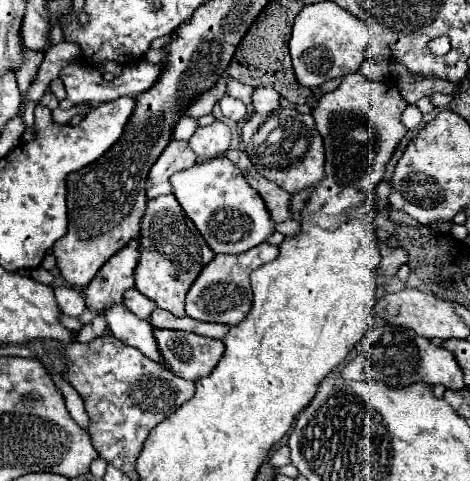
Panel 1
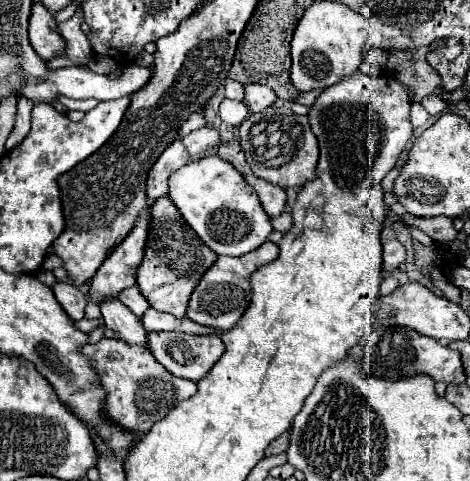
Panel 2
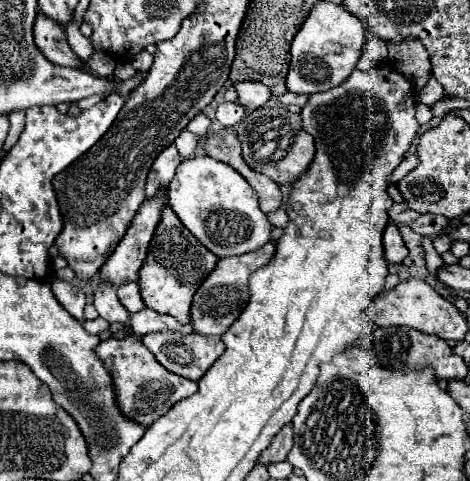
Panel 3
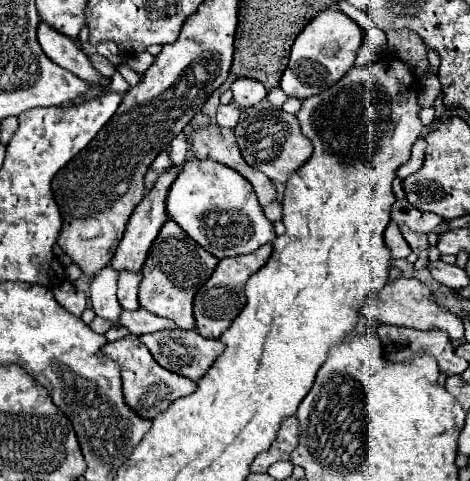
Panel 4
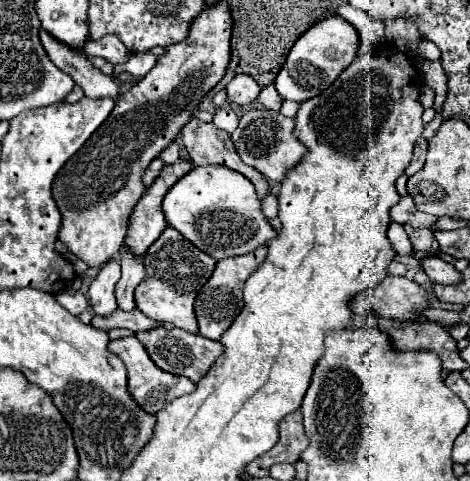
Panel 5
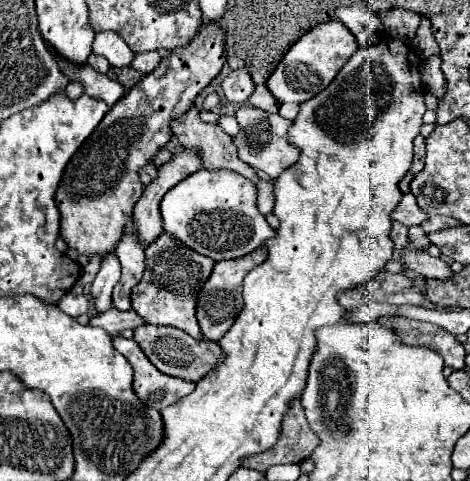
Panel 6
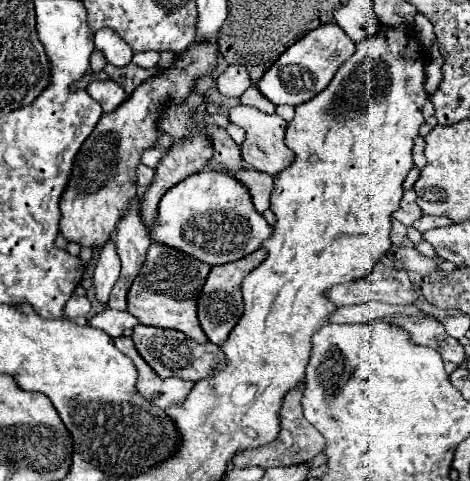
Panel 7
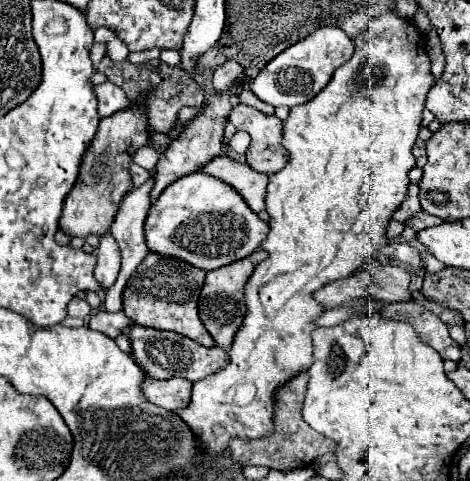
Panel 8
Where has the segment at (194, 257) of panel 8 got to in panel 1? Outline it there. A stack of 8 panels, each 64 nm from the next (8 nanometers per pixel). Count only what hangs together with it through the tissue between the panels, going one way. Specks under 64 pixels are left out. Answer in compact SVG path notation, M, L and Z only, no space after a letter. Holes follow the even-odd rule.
M226 156L204 160L196 168L176 172L172 176L172 192L180 206L194 220L196 228L216 254L242 254L266 242L274 232L274 222L260 194L246 182L240 168Z

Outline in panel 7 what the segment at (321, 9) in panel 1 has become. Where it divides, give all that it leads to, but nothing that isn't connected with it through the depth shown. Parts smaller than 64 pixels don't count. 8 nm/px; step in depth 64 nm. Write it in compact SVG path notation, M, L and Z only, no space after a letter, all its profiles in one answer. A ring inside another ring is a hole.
M338 24L318 26L316 30L308 32L300 42L292 44L274 62L274 66L258 82L258 88L276 106L278 104L292 104L292 106L304 104L330 84L336 70L354 54L354 50L356 50L356 44L348 38L348 34Z

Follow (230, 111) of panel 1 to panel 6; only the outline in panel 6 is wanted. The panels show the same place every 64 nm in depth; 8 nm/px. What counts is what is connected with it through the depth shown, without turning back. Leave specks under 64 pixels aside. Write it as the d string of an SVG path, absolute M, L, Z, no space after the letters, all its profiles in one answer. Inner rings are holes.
M222 114L220 120L218 120L218 126L220 126L222 130L226 130L230 136L236 136L236 132L240 130L240 128L238 128L238 120L236 120L232 114Z

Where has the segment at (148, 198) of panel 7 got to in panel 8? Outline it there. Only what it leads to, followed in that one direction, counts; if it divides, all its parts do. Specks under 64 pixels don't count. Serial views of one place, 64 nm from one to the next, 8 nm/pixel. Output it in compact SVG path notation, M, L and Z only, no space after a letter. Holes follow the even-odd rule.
M214 94L212 98L208 98L208 102L204 104L202 112L198 118L194 118L180 136L176 136L170 146L166 148L166 152L160 156L158 164L156 164L156 174L154 174L154 186L150 192L150 200L154 202L164 188L168 188L172 182L176 182L182 176L188 176L192 172L198 172L204 164L208 164L214 156L220 156L222 152L222 138L224 138L224 122L228 120L230 110L234 108L234 104L238 104L238 96L236 94Z

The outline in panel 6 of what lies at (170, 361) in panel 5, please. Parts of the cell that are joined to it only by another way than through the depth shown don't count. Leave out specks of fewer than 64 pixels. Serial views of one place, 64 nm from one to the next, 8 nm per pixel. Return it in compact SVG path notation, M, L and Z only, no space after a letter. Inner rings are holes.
M144 324L140 328L134 330L134 340L140 344L140 348L144 350L144 354L148 356L148 360L164 374L168 376L178 376L190 382L198 382L202 380L220 360L222 356L222 348L218 342L210 342L210 340L196 340L190 334L186 334L184 330L178 328L168 328L168 326L152 326L152 324Z

